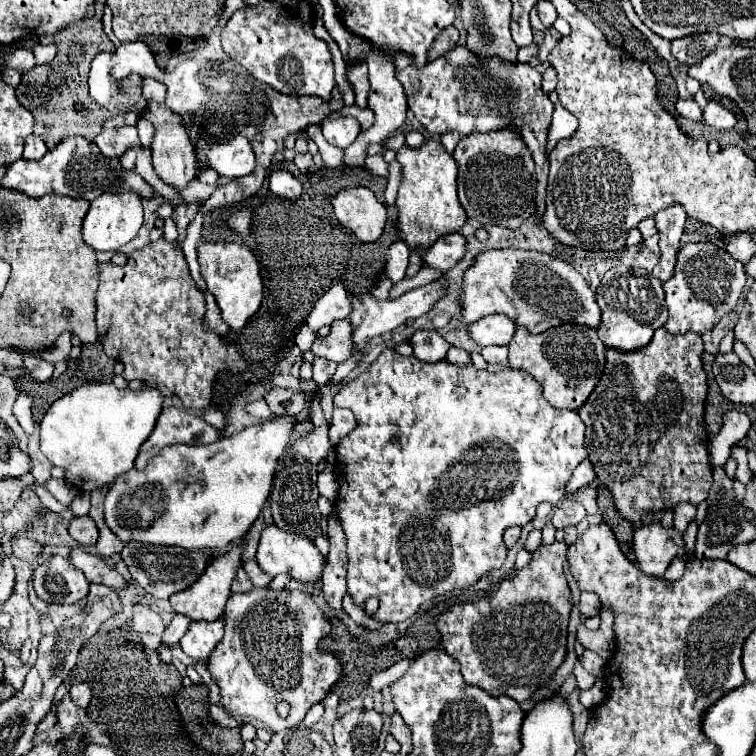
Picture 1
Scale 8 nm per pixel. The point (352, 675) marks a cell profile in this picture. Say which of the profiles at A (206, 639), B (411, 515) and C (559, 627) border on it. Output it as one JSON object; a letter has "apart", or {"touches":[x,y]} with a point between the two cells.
{"A":"apart","B":{"touches":[417,609]},"C":{"touches":[436,625]}}

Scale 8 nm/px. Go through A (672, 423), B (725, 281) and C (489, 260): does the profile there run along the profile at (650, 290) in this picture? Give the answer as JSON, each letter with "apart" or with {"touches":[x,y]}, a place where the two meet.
{"A":{"touches":[637,350]},"B":{"touches":[666,304]},"C":{"touches":[599,309]}}

